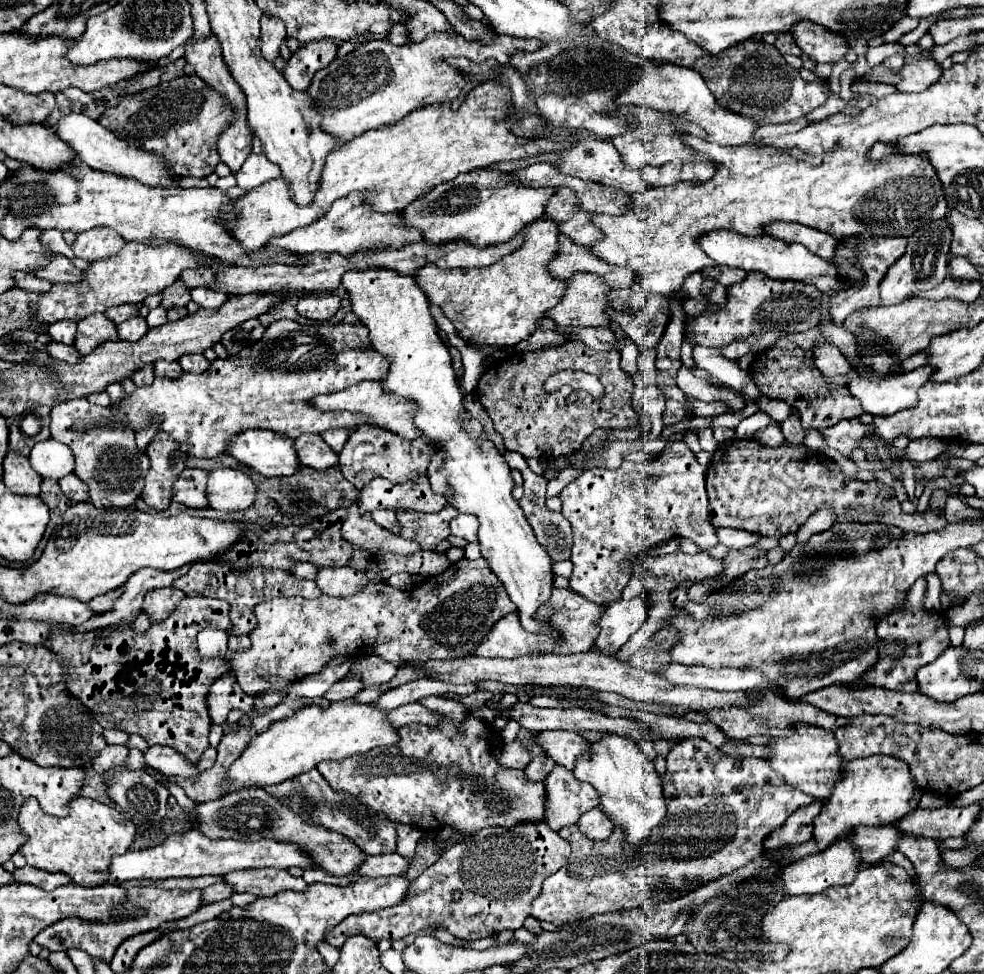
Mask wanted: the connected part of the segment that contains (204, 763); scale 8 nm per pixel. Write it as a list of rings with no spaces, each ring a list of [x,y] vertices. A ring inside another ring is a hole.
[[[208,747],[204,754],[202,755],[199,763],[197,763],[197,769],[198,772],[201,773],[209,768],[211,768],[217,758],[217,751],[216,749],[212,748],[212,747]]]

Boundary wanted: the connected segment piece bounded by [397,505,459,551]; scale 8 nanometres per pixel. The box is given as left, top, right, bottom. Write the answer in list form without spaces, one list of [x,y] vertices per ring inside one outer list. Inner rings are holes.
[[[447,505],[439,513],[419,513],[419,511],[397,511],[399,521],[399,535],[409,541],[417,541],[421,549],[433,551],[439,541],[451,535],[449,521],[457,517],[459,511],[453,505]]]

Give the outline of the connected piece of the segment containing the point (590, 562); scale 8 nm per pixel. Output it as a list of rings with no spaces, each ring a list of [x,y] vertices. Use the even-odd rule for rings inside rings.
[[[675,441],[659,457],[647,463],[635,463],[625,459],[617,469],[589,469],[571,481],[561,493],[563,515],[573,527],[573,553],[571,561],[575,565],[571,575],[571,589],[581,593],[585,599],[601,605],[609,605],[621,597],[623,587],[631,579],[631,571],[625,559],[645,553],[657,543],[669,541],[673,537],[693,539],[701,549],[717,545],[715,527],[709,523],[709,499],[705,491],[705,467],[699,465],[695,453],[687,447],[685,441]]]

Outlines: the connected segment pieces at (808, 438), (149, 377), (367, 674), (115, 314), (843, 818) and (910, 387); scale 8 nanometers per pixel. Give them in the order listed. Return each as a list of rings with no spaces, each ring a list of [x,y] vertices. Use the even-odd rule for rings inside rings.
[[[809,429],[807,433],[805,433],[805,441],[803,441],[807,447],[813,447],[813,449],[823,449],[825,447],[825,443],[823,443],[823,437],[819,435],[819,431],[815,431],[815,429]]]
[[[147,365],[147,367],[143,367],[143,369],[137,369],[137,373],[131,375],[131,381],[133,381],[137,387],[151,383],[151,381],[153,381],[153,365]]]
[[[379,655],[375,657],[359,657],[355,659],[353,663],[353,669],[351,673],[359,673],[363,677],[363,687],[369,687],[369,685],[381,685],[381,683],[387,683],[395,677],[397,673],[397,667],[393,663],[385,663]]]
[[[117,305],[117,307],[109,307],[109,311],[105,311],[105,315],[113,321],[113,323],[123,323],[135,315],[139,315],[135,305]]]
[[[871,755],[853,759],[841,765],[841,779],[829,797],[829,803],[813,821],[813,837],[823,851],[835,839],[845,837],[857,825],[891,825],[903,815],[919,807],[923,797],[921,787],[917,787],[909,765],[903,759],[891,755]]]
[[[917,367],[899,377],[861,379],[855,377],[847,387],[861,401],[863,413],[893,415],[917,403],[917,389],[929,379],[933,367]]]

